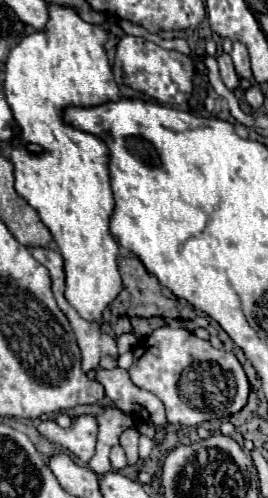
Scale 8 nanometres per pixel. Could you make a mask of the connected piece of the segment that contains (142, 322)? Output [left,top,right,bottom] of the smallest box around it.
[130,318,164,338]

